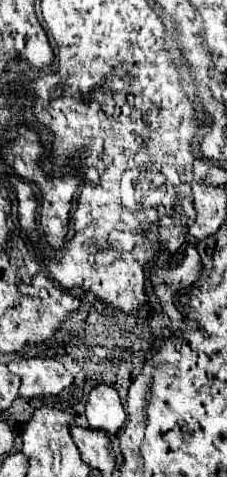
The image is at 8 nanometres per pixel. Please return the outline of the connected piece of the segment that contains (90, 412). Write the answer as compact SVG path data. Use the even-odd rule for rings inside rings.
M108 384L94 386L86 404L86 416L90 428L100 428L110 434L116 434L126 422L126 414L116 388Z

